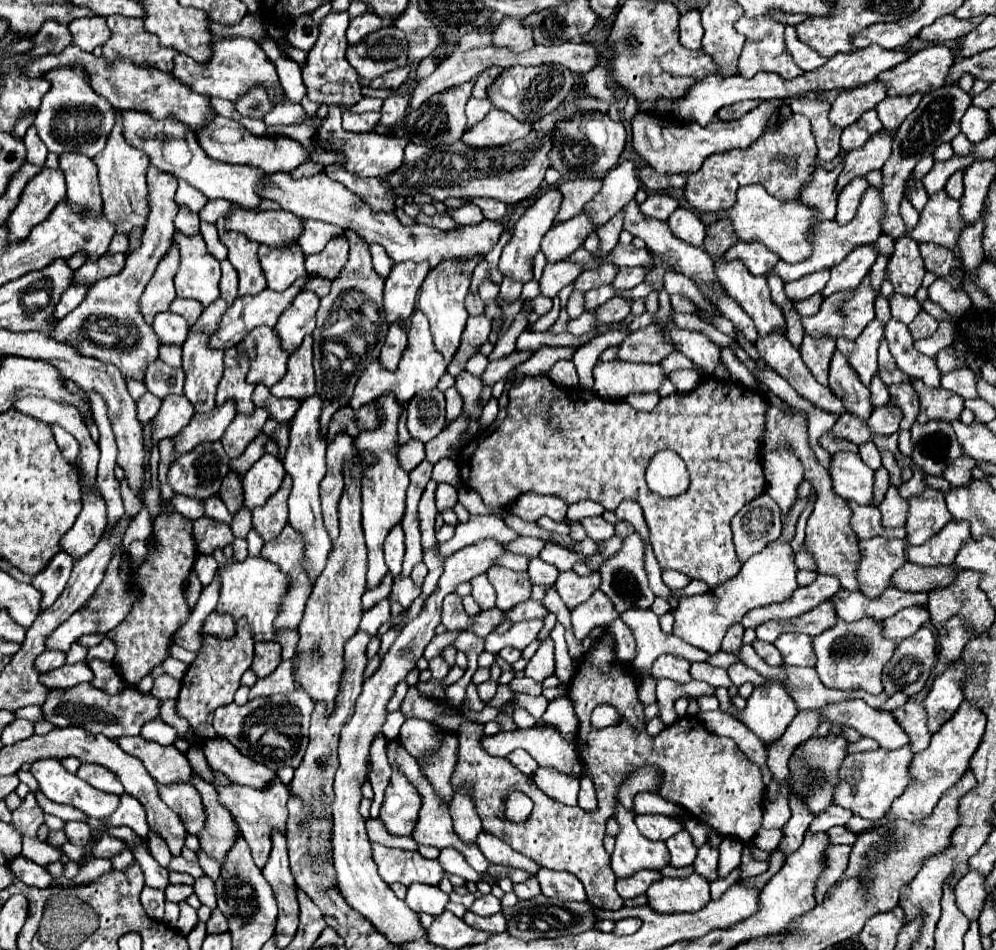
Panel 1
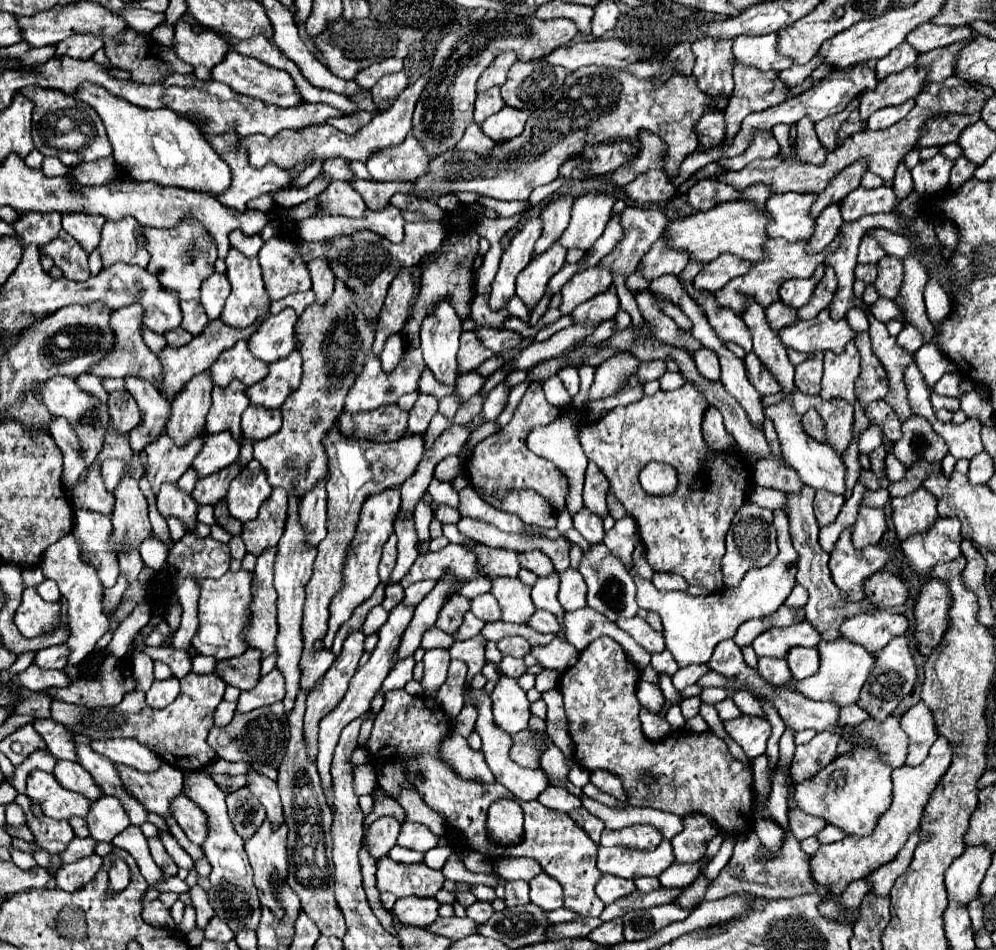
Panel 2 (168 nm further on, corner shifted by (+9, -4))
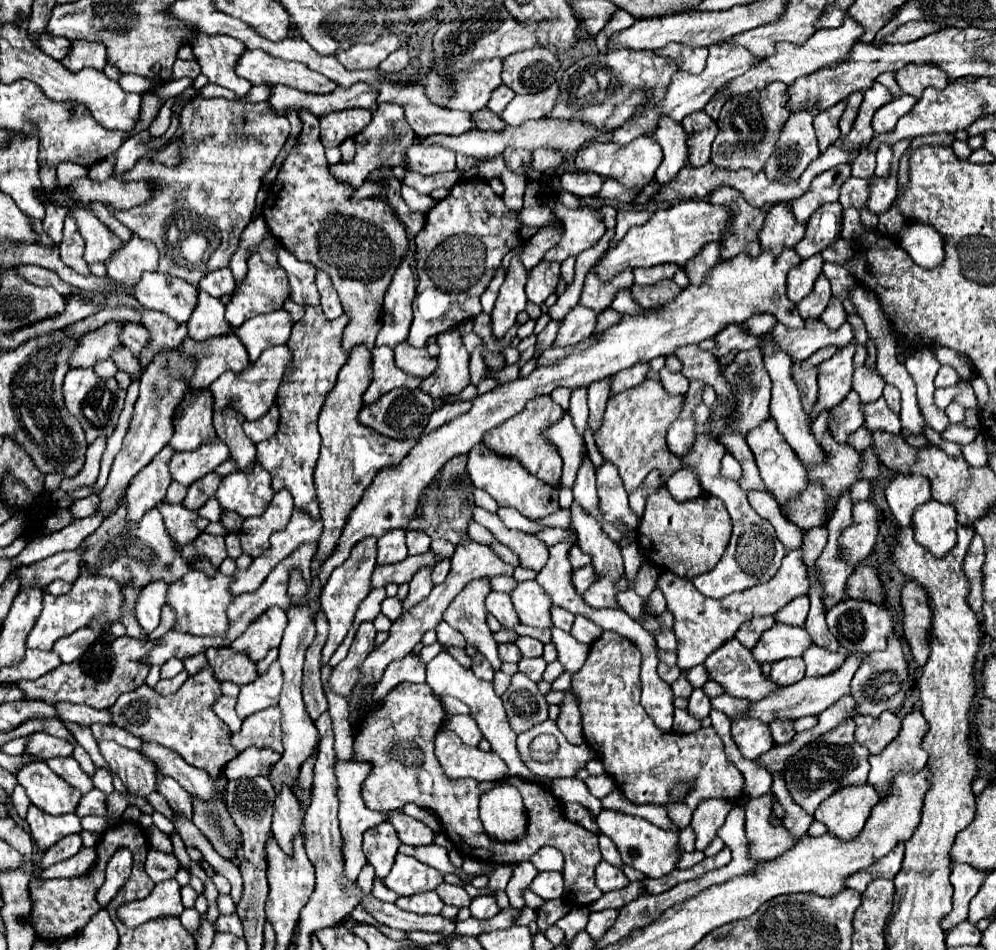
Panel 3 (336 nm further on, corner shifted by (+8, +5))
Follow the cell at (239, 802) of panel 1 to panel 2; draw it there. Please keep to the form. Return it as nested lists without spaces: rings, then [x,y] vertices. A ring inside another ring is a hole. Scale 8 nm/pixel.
[[[268,819],[256,829],[254,837],[244,841],[244,849],[248,853],[252,871],[254,871],[254,885],[258,887],[260,903],[272,911],[276,911],[278,917],[282,917],[282,909],[278,901],[272,897],[272,887],[268,885],[268,877],[276,871],[280,877],[286,877],[286,833],[288,827],[282,823],[278,829],[270,825]]]

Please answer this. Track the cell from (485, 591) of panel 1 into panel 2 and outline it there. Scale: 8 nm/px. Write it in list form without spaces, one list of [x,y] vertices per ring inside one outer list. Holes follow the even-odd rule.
[[[484,593],[474,597],[472,601],[472,613],[482,621],[498,621],[500,619],[500,607],[492,593]]]

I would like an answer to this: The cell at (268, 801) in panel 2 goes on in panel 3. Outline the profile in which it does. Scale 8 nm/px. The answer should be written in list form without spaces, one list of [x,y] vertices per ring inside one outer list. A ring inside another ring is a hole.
[[[283,788],[275,802],[273,814],[273,836],[285,854],[293,856],[293,838],[301,836],[303,810],[289,788]]]

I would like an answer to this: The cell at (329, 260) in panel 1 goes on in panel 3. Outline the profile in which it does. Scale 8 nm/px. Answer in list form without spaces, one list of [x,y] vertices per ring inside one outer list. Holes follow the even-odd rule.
[[[317,272],[317,288],[319,288],[319,294],[321,294],[321,308],[323,308],[323,314],[327,316],[327,320],[335,320],[343,314],[343,308],[341,308],[341,302],[339,302],[339,296],[337,296],[337,290],[333,288],[329,276],[325,276],[325,272]]]

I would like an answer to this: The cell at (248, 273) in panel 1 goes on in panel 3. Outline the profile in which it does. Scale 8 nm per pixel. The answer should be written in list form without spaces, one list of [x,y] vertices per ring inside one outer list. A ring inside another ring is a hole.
[[[253,254],[247,264],[249,264],[249,274],[247,274],[245,282],[241,284],[239,292],[227,304],[227,312],[225,312],[225,318],[233,328],[241,326],[245,320],[249,320],[257,314],[269,314],[269,312],[281,310],[285,300],[291,296],[291,286],[287,280],[287,272],[283,268],[267,266],[259,254]]]

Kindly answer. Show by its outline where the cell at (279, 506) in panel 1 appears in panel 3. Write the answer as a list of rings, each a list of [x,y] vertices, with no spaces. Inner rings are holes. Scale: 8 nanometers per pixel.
[[[281,490],[273,496],[269,508],[261,516],[247,518],[239,532],[243,552],[253,558],[259,556],[261,552],[265,552],[269,548],[269,536],[273,532],[285,528],[293,508],[295,508],[295,504],[293,504],[291,494],[287,490]]]

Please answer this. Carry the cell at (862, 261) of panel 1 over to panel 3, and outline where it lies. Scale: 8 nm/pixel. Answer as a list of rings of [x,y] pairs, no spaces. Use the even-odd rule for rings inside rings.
[[[821,274],[815,282],[815,288],[809,296],[805,296],[799,304],[797,304],[797,310],[799,314],[807,320],[807,318],[819,318],[823,314],[823,310],[827,308],[829,300],[831,300],[831,284],[829,280]]]

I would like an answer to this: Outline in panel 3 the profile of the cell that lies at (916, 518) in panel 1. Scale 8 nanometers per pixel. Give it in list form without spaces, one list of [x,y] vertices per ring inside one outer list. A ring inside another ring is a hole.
[[[895,474],[885,488],[885,498],[895,520],[909,526],[915,508],[931,500],[929,480],[921,474]]]

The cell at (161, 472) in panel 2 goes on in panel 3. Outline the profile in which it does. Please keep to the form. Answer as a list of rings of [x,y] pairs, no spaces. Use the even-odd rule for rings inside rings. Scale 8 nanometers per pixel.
[[[167,446],[129,484],[129,488],[125,492],[127,520],[129,522],[141,520],[147,510],[155,508],[159,502],[163,502],[165,492],[171,484],[167,462],[169,462],[169,456],[173,456],[173,454],[175,454],[173,448]]]

